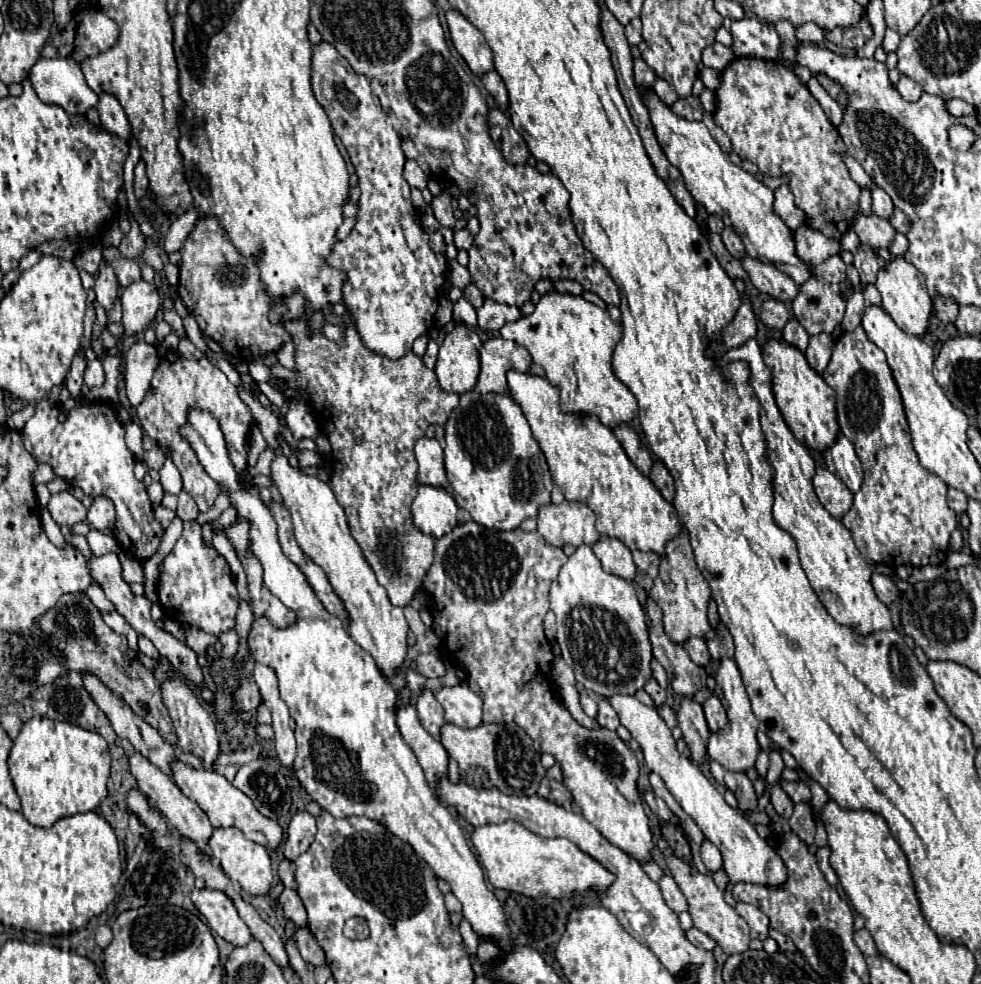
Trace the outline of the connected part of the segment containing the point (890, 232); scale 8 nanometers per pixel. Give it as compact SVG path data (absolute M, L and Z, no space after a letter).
M857 211L857 217L853 221L853 231L863 243L867 243L873 249L889 247L889 243L895 237L895 229L889 225L887 219L877 215L865 215L863 211Z

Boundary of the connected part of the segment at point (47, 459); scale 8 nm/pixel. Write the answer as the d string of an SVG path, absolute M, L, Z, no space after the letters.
M47 399L35 405L33 417L25 423L21 439L25 449L35 461L49 463L57 477L69 481L73 487L81 487L89 497L107 497L115 505L117 541L127 545L127 551L139 561L151 557L163 537L161 525L155 521L154 509L149 503L145 485L133 477L133 455L125 447L125 427L119 423L111 405L95 403L71 409L65 423L59 423L61 405L49 405Z

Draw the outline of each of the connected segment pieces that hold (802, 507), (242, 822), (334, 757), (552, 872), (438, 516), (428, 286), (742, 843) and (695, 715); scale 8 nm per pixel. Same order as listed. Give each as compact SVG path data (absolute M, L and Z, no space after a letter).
M749 339L745 345L731 349L725 357L719 359L719 365L727 365L731 361L747 361L751 367L751 385L757 393L761 403L761 427L767 439L767 459L775 469L773 489L775 489L775 505L773 505L773 519L775 523L785 529L797 543L799 559L807 579L811 581L813 591L817 593L819 601L825 605L827 613L839 623L855 629L859 635L871 635L873 631L891 631L893 621L887 605L883 605L875 597L875 589L871 585L871 567L861 557L859 549L853 543L849 529L831 517L821 501L813 491L813 475L815 475L815 461L809 449L797 441L781 417L781 411L775 403L773 389L771 389L771 371L763 363L761 349L755 339Z
M179 759L171 761L171 771L173 771L173 781L179 785L183 795L193 799L205 811L205 815L209 817L213 827L233 827L235 825L237 829L241 829L245 833L247 839L251 839L267 849L275 849L281 843L283 831L277 825L277 821L263 817L255 809L251 799L245 793L241 793L239 789L235 789L223 775L209 771L209 769L193 769L191 765L187 765Z
M191 411L189 423L181 429L181 435L189 441L189 445L195 449L201 465L213 477L221 483L223 489L231 493L231 503L237 507L237 515L251 521L251 551L253 555L263 563L263 579L269 591L283 601L283 605L297 611L297 623L287 629L273 629L271 623L265 617L257 617L251 625L251 631L247 635L249 653L255 657L255 661L269 665L277 677L279 677L279 691L283 701L289 705L291 717L297 721L295 737L297 737L297 757L293 761L293 771L301 783L301 787L307 791L307 795L319 803L325 811L329 811L333 817L351 817L351 815L363 815L373 821L381 821L395 837L407 841L419 857L427 861L427 865L435 871L437 877L445 879L451 885L453 895L463 905L463 917L471 923L473 931L479 937L495 939L501 947L509 947L509 927L505 925L505 915L495 899L495 895L487 889L483 871L469 849L465 835L461 827L457 825L453 813L449 807L445 807L435 791L427 785L427 779L423 775L421 765L417 763L415 753L411 747L403 741L397 725L395 725L395 703L397 703L397 691L383 679L381 671L377 669L373 657L359 649L355 641L349 637L349 633L343 629L341 621L333 615L329 615L319 599L315 597L313 589L307 585L305 575L299 571L297 565L293 565L281 551L281 545L277 541L277 525L271 517L269 509L257 495L257 487L251 487L247 491L241 489L241 483L249 481L249 475L239 475L233 469L233 463L227 455L223 433L217 425L217 421L207 411Z
M517 821L487 823L475 827L471 833L471 843L479 855L479 863L487 871L487 879L495 889L515 891L525 897L553 897L561 899L573 893L583 893L587 889L605 889L613 883L615 875L609 873L601 863L583 853L569 839L545 839Z
M419 485L419 493L411 505L415 527L427 535L433 535L435 539L455 529L457 511L459 507L449 489L431 485Z
M321 41L313 47L313 65L311 65L311 85L315 99L329 115L333 133L345 145L351 163L359 177L361 199L359 199L359 213L357 225L347 235L347 239L339 241L327 259L327 263L335 269L347 273L343 283L343 297L345 305L333 307L335 313L343 313L345 307L357 319L357 331L363 343L379 355L389 359L399 359L411 351L413 341L421 335L427 335L435 325L435 311L439 305L437 297L439 288L447 279L446 260L435 257L433 249L429 247L429 235L423 231L419 221L419 213L411 203L411 191L407 181L403 179L403 165L405 153L401 149L401 139L391 125L387 125L387 115L383 113L379 99L371 91L371 83L367 77L357 75L347 59L327 41Z
M619 693L615 697L607 697L607 701L619 715L621 725L627 727L631 737L641 745L647 767L665 781L667 789L671 791L675 801L683 807L683 811L689 817L693 817L703 835L721 851L723 869L727 871L729 881L733 885L741 881L761 883L761 885L781 885L787 877L787 871L781 859L777 857L775 849L769 847L767 841L757 835L755 827L743 815L739 815L739 811L735 811L725 803L723 795L709 783L709 779L701 773L701 769L677 751L671 729L659 717L657 709L639 703L631 695L619 695Z
M687 695L681 699L679 709L677 709L677 721L683 731L683 739L685 739L687 747L691 749L691 759L697 763L703 761L707 739L709 739L711 731L705 721L703 707L701 707L701 703L697 703L693 699L693 695Z

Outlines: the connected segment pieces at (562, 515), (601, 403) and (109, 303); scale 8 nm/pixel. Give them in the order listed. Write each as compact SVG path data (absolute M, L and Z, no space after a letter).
M563 501L559 505L551 503L539 509L537 517L537 531L545 537L547 543L555 547L563 547L565 543L571 545L595 545L601 539L599 531L595 529L595 513L581 503Z
M549 293L541 297L531 315L507 323L501 337L525 347L533 361L545 369L545 377L561 391L559 409L563 413L597 417L609 429L627 425L637 415L637 399L611 371L611 353L621 339L621 325L597 305L583 297Z
M101 261L101 265L99 265L99 275L97 275L97 279L95 279L93 291L97 293L97 303L103 307L105 315L109 315L111 309L113 309L113 303L115 303L115 299L117 299L119 283L117 283L117 279L115 279L113 269L111 269L105 261Z

